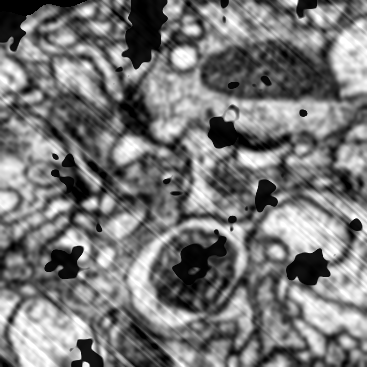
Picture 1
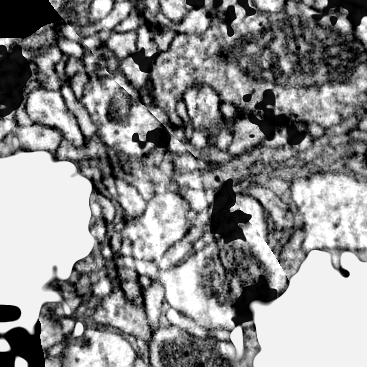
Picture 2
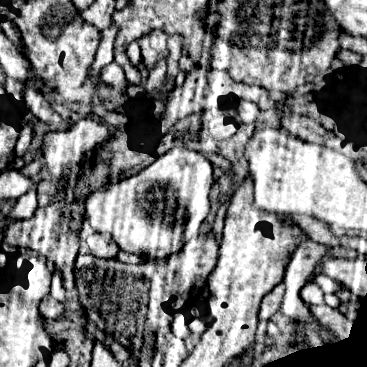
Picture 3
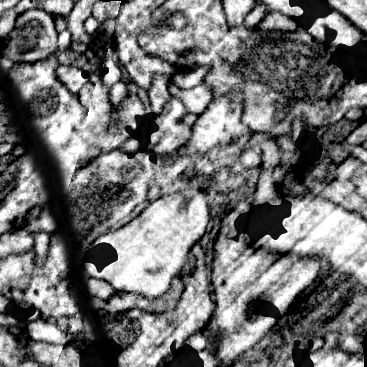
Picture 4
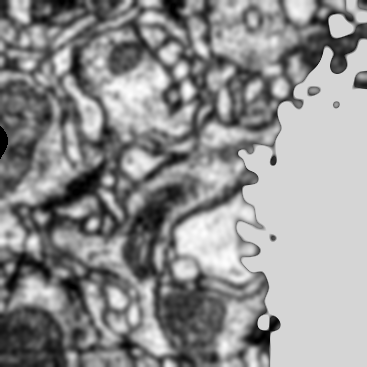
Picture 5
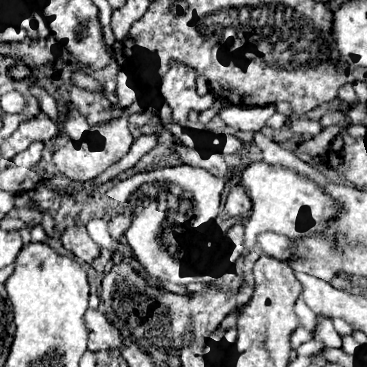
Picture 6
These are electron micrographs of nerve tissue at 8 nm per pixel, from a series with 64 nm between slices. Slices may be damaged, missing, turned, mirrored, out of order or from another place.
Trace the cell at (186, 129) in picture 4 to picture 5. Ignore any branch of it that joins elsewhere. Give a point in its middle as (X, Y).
(257, 114)

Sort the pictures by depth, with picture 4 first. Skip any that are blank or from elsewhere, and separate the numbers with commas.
4, 5, 3, 2, 6, 1

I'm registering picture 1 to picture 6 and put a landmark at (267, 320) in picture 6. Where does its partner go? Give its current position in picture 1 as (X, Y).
(275, 345)

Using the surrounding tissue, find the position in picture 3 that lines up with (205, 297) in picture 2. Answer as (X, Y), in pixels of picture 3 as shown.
(126, 223)

